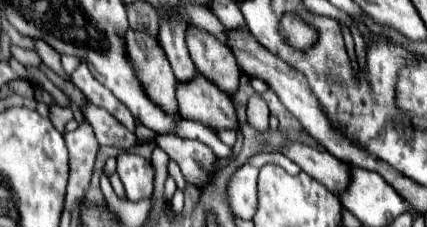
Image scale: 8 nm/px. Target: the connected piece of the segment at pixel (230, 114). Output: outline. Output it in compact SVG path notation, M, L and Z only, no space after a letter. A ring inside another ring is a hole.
M202 74L196 76L192 86L178 86L176 96L180 112L188 120L198 120L212 130L238 130L232 100L222 90L216 90Z

